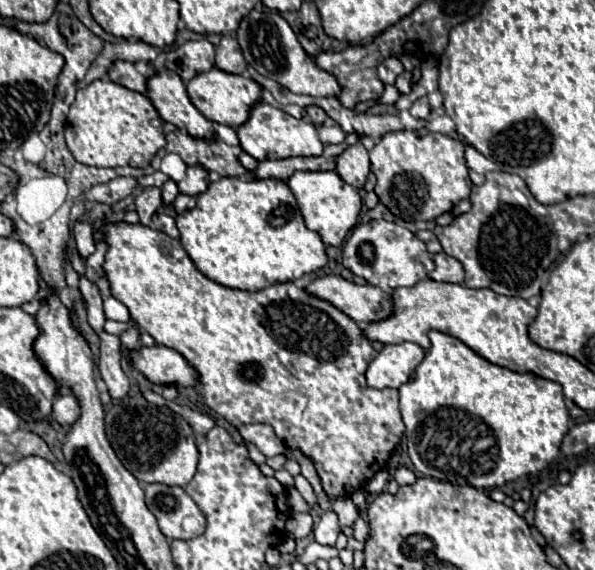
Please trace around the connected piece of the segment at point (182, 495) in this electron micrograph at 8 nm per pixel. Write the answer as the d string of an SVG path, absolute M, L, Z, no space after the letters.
M147 484L145 502L167 540L191 540L201 536L207 528L205 514L179 486Z

